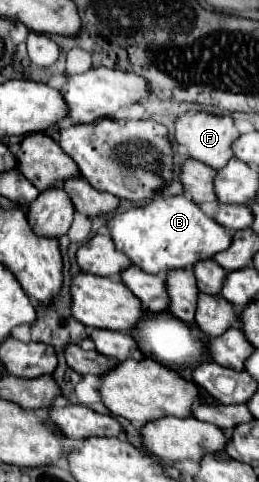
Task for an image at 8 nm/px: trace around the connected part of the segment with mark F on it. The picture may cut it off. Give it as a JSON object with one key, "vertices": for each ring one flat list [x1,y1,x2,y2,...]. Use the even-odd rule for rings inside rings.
{"vertices":[[195,111,195,113,183,113,177,117,175,121,175,133,173,139,187,147,187,155,191,159,197,159,213,169,221,169,225,167,225,163,233,157,231,153,231,143,235,141,235,137,239,137,239,131,233,125,231,117,223,117,223,115,211,115,205,111]]}

